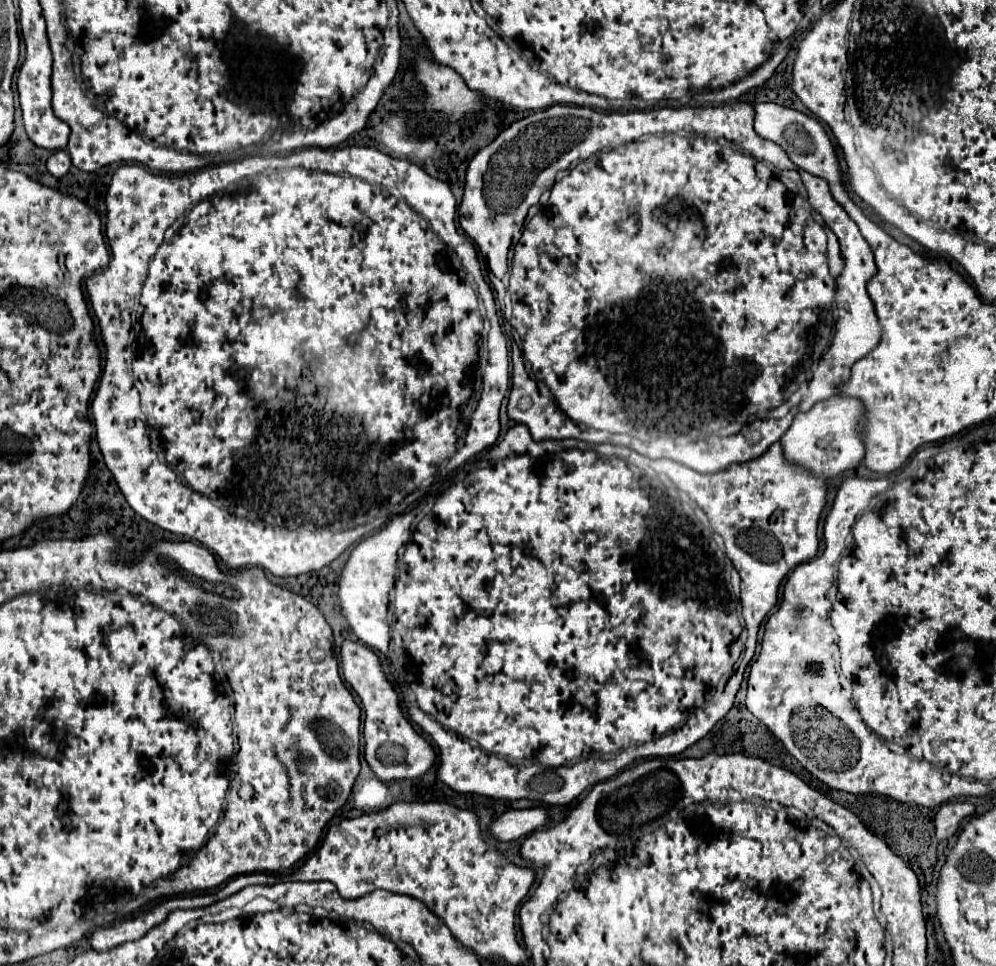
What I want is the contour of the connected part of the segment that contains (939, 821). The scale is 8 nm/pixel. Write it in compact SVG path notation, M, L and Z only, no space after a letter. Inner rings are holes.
M951 801L943 803L935 815L935 827L937 827L937 839L949 839L959 829L959 823L975 813L975 805L967 801Z

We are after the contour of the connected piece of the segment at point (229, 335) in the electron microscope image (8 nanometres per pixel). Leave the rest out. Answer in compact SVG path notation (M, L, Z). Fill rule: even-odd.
M346 146L343 149L319 149L319 147L311 147L311 149L303 149L303 151L297 151L297 153L289 153L289 155L271 155L271 157L249 157L245 161L239 161L239 163L225 163L225 165L213 165L213 167L205 167L205 169L199 169L195 173L187 173L187 175L153 175L149 173L143 165L123 165L115 171L113 179L111 179L111 185L107 189L107 195L105 195L105 205L107 205L107 239L109 239L109 245L111 245L111 261L105 269L93 273L85 285L87 285L87 295L89 295L89 301L91 301L91 307L93 307L93 313L99 321L99 329L101 329L101 341L105 345L105 367L103 367L103 373L101 373L101 379L99 379L99 387L97 387L97 393L91 401L91 413L93 413L93 421L95 421L95 437L97 437L97 443L101 441L101 453L103 453L103 459L105 459L105 465L109 467L109 471L113 473L119 489L123 491L127 503L131 505L131 509L141 515L143 519L147 519L149 523L165 529L165 531L171 531L175 535L183 535L183 537L189 537L193 541L199 541L201 545L205 545L207 549L211 549L227 567L235 567L235 569L243 569L243 567L261 567L277 577L289 577L289 575L301 575L301 573L309 573L309 571L319 571L321 567L325 567L327 563L331 563L333 559L337 559L349 545L353 545L355 541L361 541L365 535L373 533L375 531L375 523L369 523L377 517L385 517L385 515L397 515L399 513L399 505L405 497L409 497L415 489L421 487L421 483L429 477L433 477L439 467L443 465L443 461L447 461L447 457L451 457L451 453L455 453L457 445L459 445L459 429L461 429L461 411L463 407L467 405L467 401L471 397L477 395L479 398L479 405L471 417L471 423L469 423L469 429L467 429L467 435L465 435L465 441L463 441L463 447L457 449L457 453L449 459L447 463L447 469L453 471L455 467L459 467L461 463L465 463L467 459L475 457L477 453L481 453L483 449L495 445L497 437L499 437L499 431L501 431L501 425L499 425L499 409L501 409L501 401L505 399L505 393L509 389L509 357L507 357L507 341L501 333L501 327L499 327L499 319L497 319L497 309L495 309L495 299L493 299L493 293L491 293L491 286L486 281L483 275L481 275L481 267L479 267L479 261L477 261L477 253L475 253L475 247L473 243L463 235L459 233L457 229L457 203L455 203L455 197L449 189L447 183L439 181L439 179L433 179L429 177L423 169L419 169L415 163L411 161L405 161L405 159L395 159L391 155L383 155L381 151L377 151L376 148L366 146ZM169 333L173 333L173 363L169 363ZM179 475L183 475L191 487L183 485Z

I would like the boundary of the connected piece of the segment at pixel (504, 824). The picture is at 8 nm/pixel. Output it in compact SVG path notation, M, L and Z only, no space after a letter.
M539 807L507 811L489 825L489 837L497 841L513 841L513 839L529 835L531 831L539 829L547 821L549 821L549 815Z

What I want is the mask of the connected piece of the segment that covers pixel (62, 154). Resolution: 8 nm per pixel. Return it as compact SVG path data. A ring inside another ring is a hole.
M57 151L49 157L47 161L47 169L53 177L63 177L69 169L71 169L71 157L67 151Z

